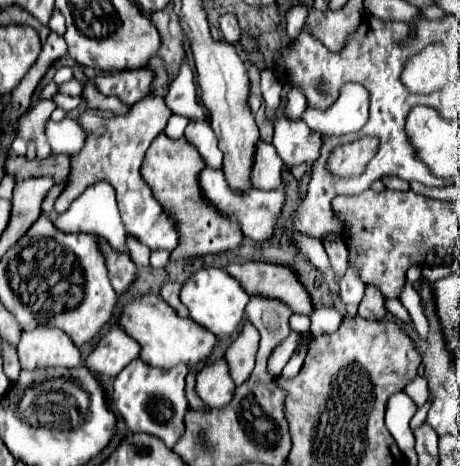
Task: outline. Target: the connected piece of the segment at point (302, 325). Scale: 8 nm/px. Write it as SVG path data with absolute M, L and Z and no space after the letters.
M292 314L289 320L290 327L295 332L306 332L310 328L310 319L306 315Z

